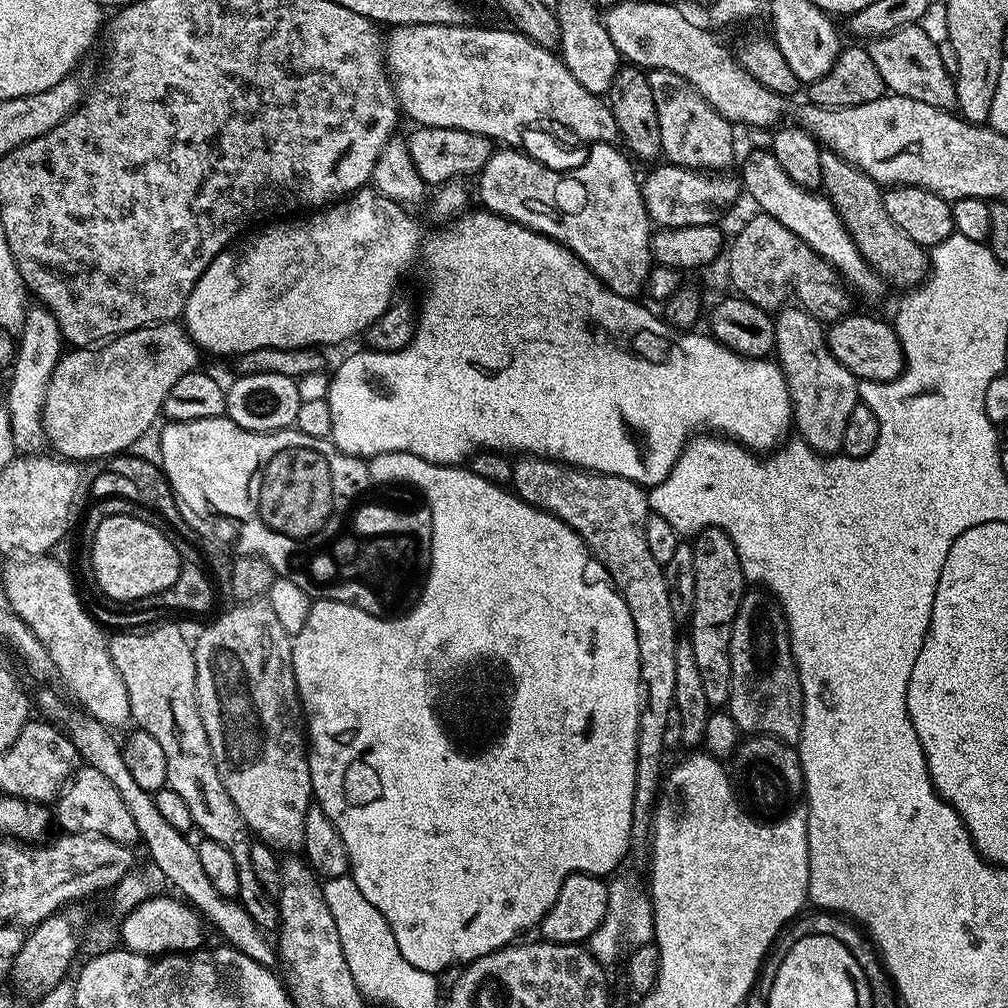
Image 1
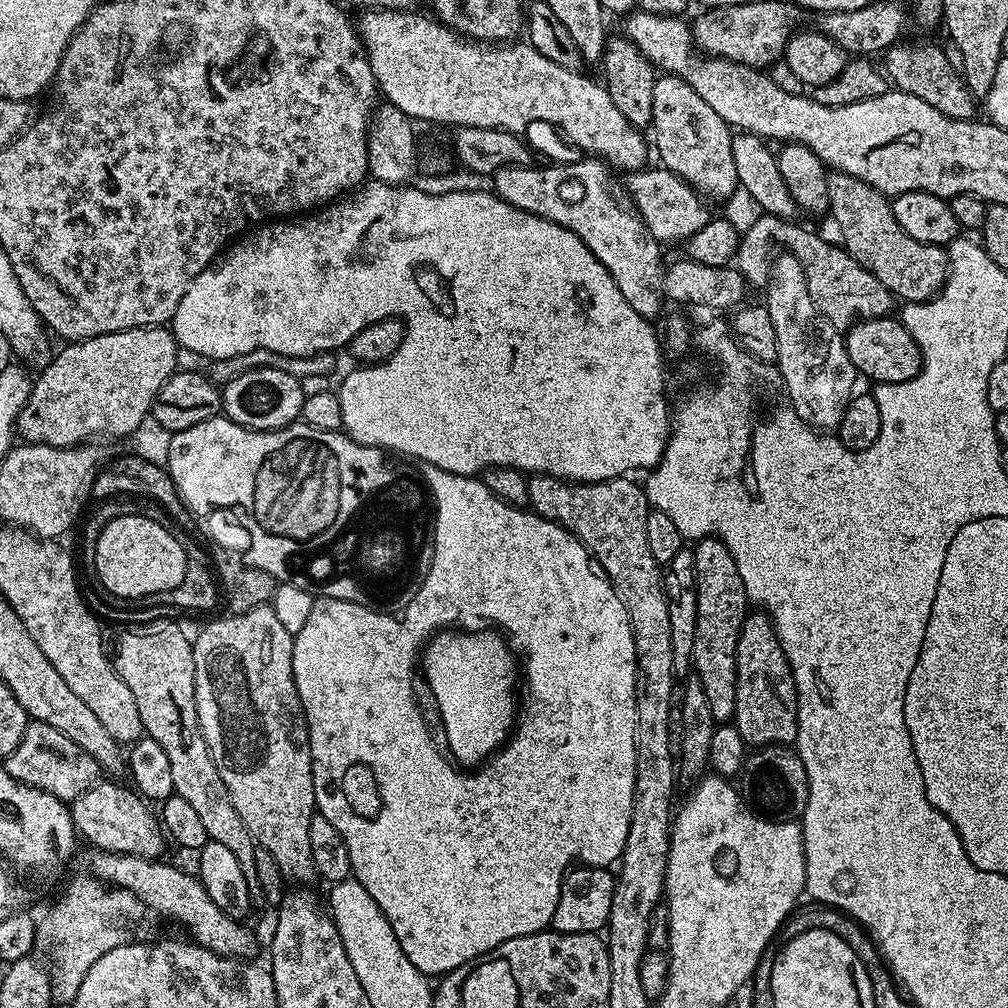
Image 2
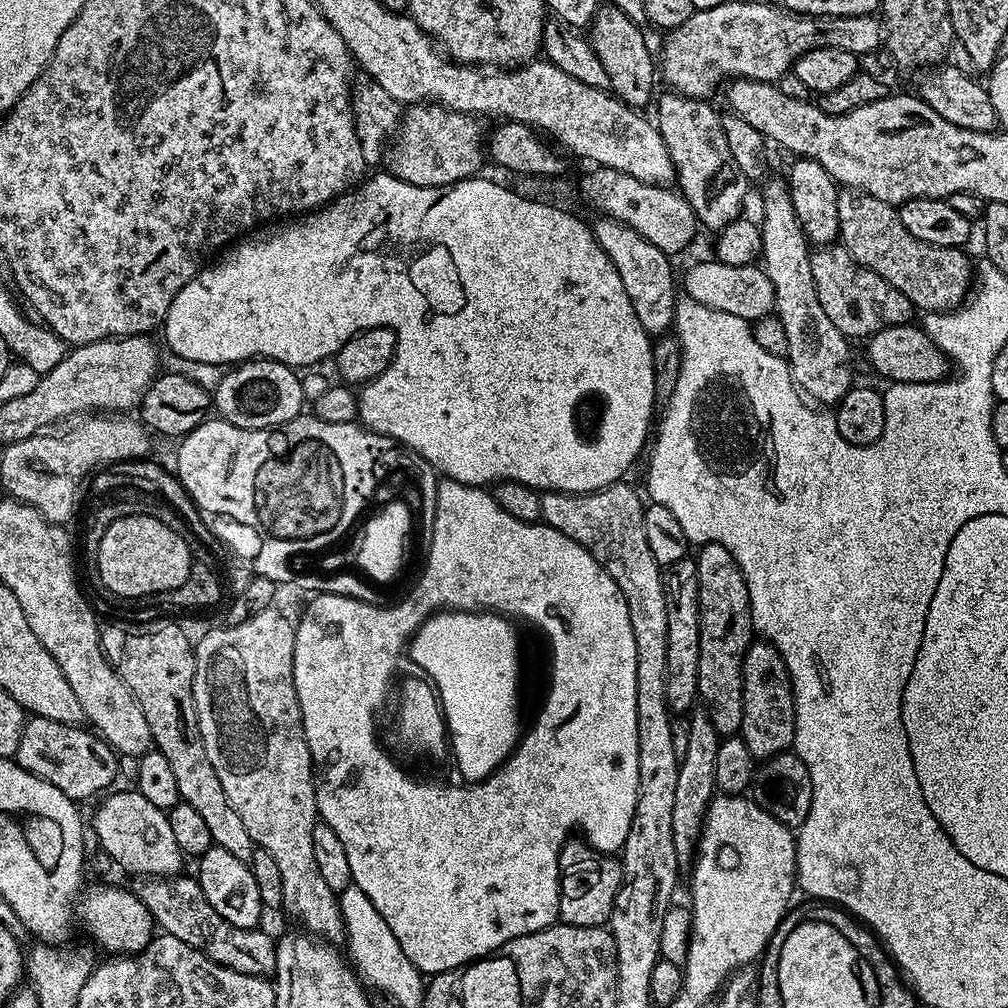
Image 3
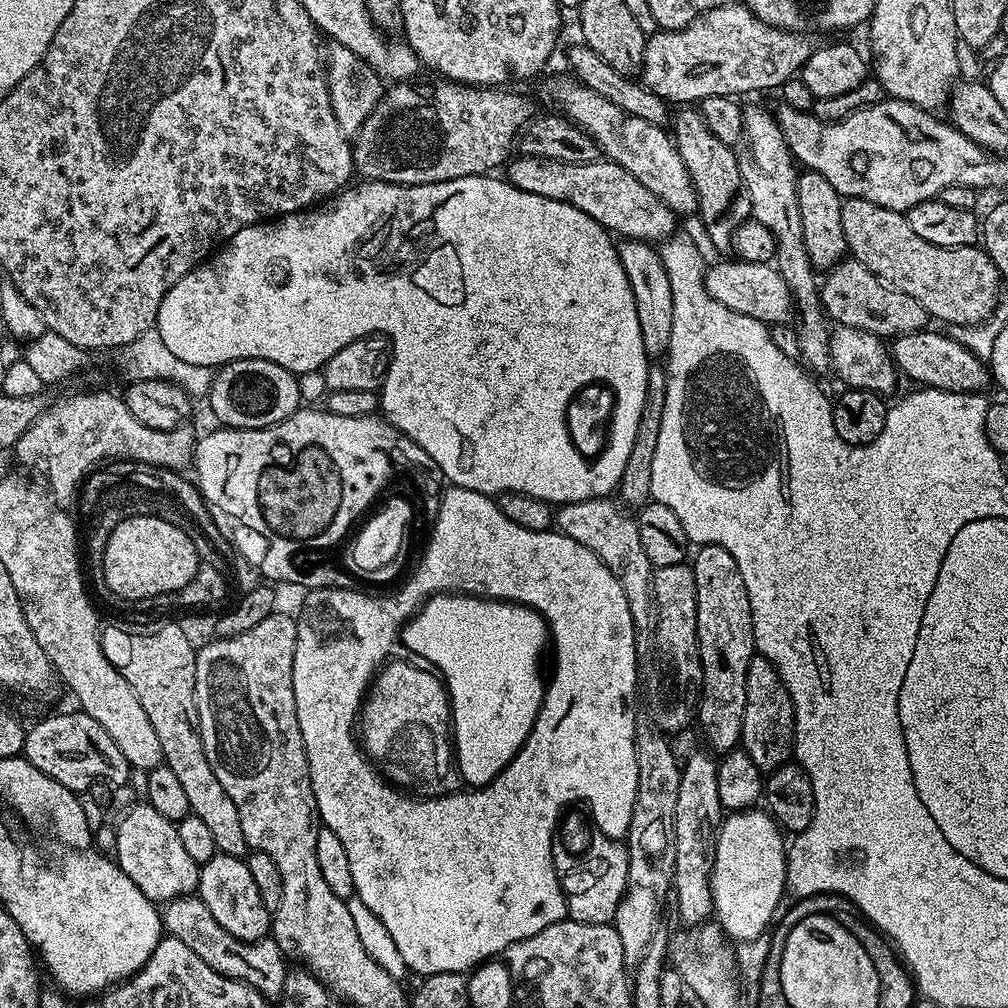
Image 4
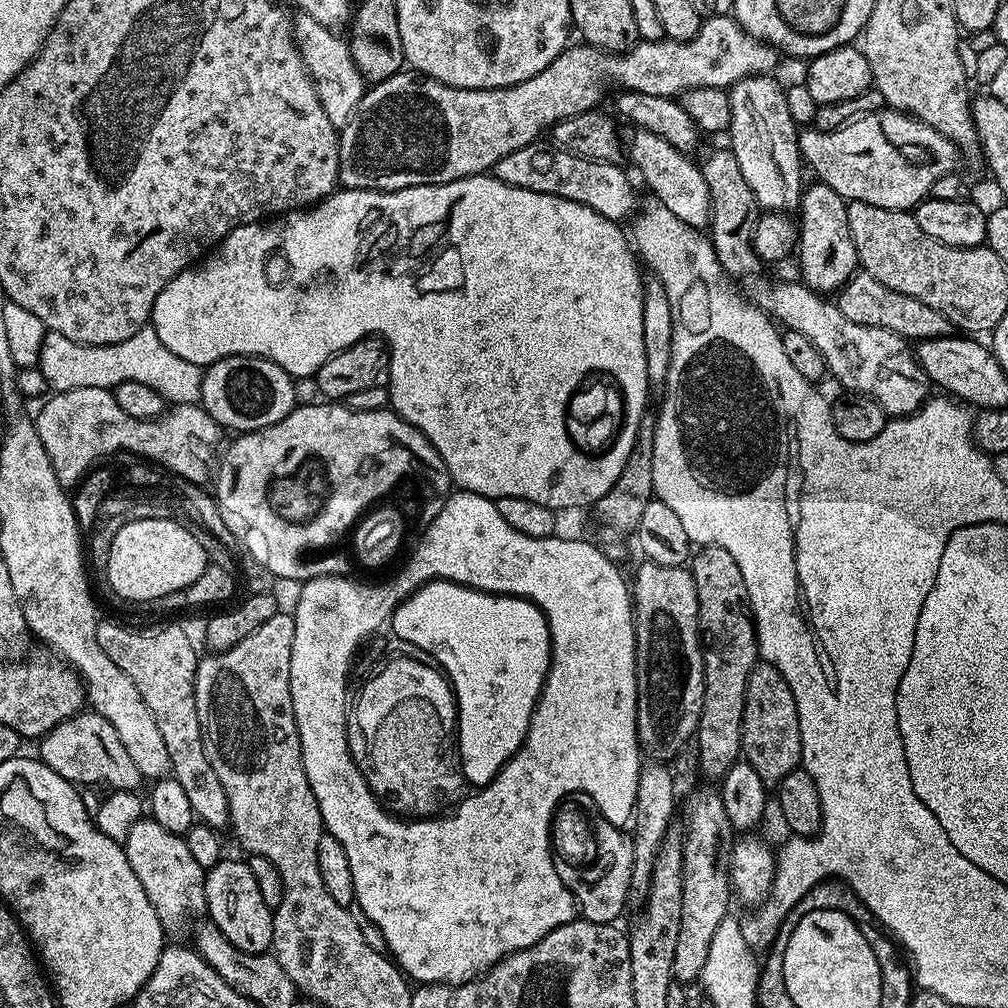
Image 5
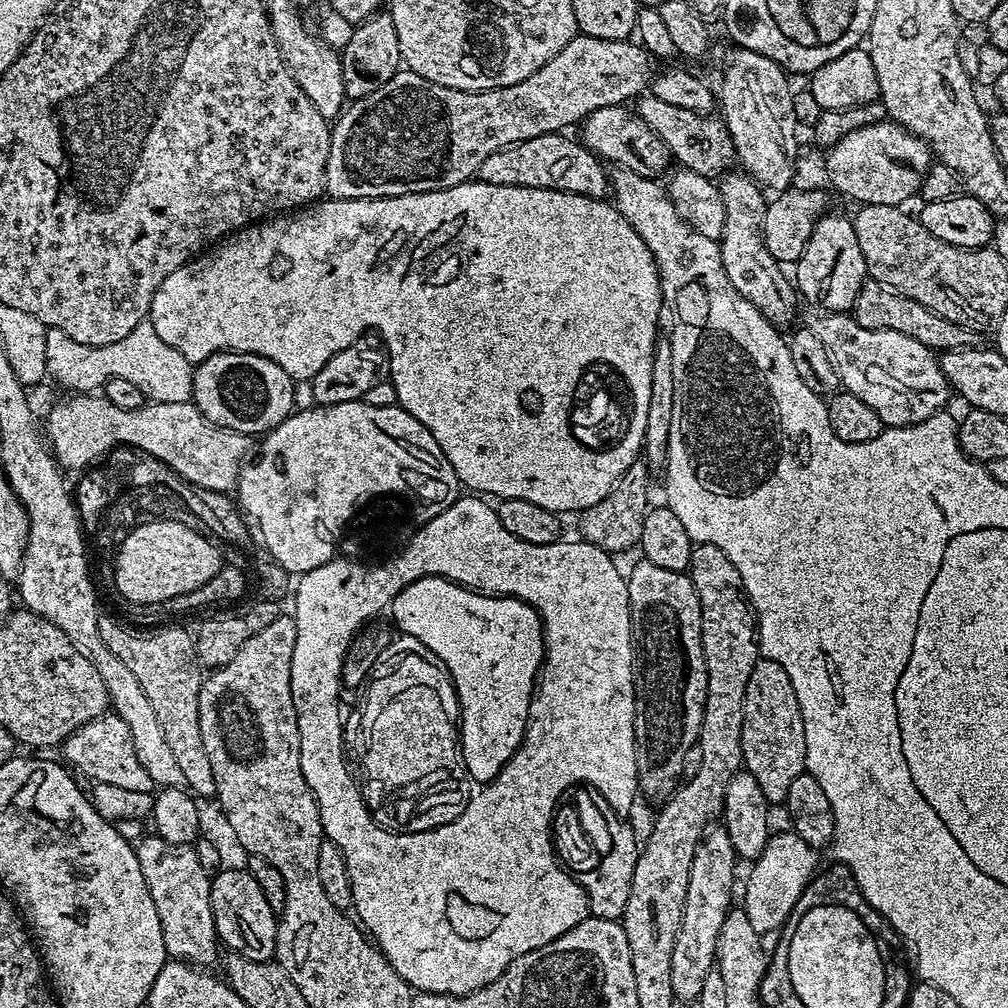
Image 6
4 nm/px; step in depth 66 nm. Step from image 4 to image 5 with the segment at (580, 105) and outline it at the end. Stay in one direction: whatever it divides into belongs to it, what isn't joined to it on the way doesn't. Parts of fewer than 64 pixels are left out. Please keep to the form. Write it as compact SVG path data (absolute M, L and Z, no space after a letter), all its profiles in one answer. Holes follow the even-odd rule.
M633 131L632 141L627 141L626 156L629 161L636 163L642 179L648 183L651 195L659 200L670 214L682 218L686 226L707 229L712 222L712 199L706 186L706 178L700 172L700 164L692 161L685 153L680 152L666 138L658 138L658 134Z

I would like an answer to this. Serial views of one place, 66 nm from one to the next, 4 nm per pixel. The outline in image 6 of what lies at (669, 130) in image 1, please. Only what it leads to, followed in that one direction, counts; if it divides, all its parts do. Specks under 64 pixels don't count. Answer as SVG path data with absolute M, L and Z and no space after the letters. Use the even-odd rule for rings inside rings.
M729 170L719 177L718 187L726 206L726 226L719 238L722 266L730 286L746 298L771 324L785 326L796 316L796 292L788 281L785 265L766 250L764 223L768 200L765 189L745 171Z

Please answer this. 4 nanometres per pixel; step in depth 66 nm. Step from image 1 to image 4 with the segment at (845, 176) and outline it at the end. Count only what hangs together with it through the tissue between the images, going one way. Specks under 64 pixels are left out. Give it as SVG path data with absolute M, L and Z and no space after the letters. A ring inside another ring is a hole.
M848 198L842 206L842 230L848 243L851 259L862 262L866 270L870 270L890 288L896 288L902 294L910 294L918 302L922 302L933 321L945 320L951 326L967 326L983 324L993 319L996 303L1000 300L1002 281L994 262L984 253L983 247L967 244L957 248L934 246L934 242L925 242L911 228L907 215L895 212L886 206L878 206L874 202L866 202L862 198Z

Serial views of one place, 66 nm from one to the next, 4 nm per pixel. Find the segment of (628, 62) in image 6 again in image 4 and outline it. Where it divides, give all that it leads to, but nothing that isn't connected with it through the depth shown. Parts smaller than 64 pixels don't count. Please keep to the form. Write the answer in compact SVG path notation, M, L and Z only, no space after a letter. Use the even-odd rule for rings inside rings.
M730 2L726 6L701 11L696 21L682 30L657 30L651 33L644 42L642 83L645 88L658 94L672 106L692 106L715 96L736 98L741 95L739 92L764 92L767 88L780 90L787 80L793 79L799 73L817 46L815 35L791 32L767 24L743 3ZM455 82L416 83L393 83L385 91L379 106L369 114L367 122L355 133L352 167L357 177L409 185L433 184L491 173L496 170L492 168L500 163L503 165L509 159L508 151L514 148L524 125L533 115L527 98L512 92L516 90L501 90L496 86L463 86Z

